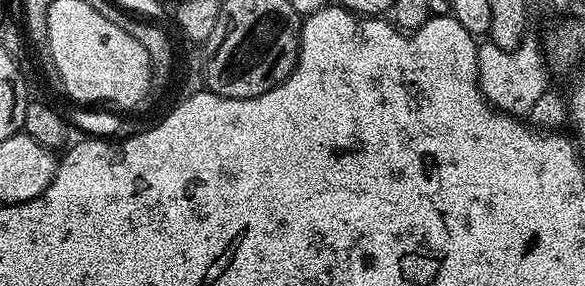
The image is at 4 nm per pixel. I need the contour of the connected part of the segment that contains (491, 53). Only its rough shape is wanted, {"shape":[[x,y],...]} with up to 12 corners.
{"shape":[[540,46],[477,49],[482,96],[528,117],[551,87]]}

